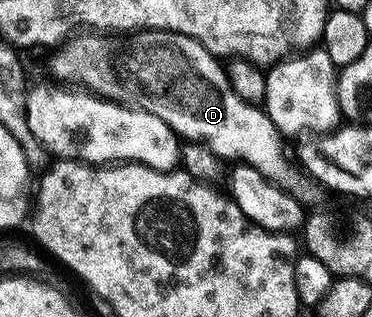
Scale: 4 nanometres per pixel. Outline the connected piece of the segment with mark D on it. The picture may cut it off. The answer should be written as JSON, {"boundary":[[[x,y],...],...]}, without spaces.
{"boundary":[[[137,30],[131,35],[132,54],[124,58],[123,78],[116,67],[116,53],[119,52],[120,46],[112,39],[115,37],[105,36],[100,32],[85,34],[88,34],[85,38],[69,37],[56,50],[61,49],[52,62],[52,70],[61,78],[61,83],[77,82],[80,85],[77,87],[105,100],[115,100],[158,116],[158,120],[166,123],[181,139],[209,146],[222,160],[236,158],[232,160],[252,166],[263,178],[275,182],[281,190],[289,191],[301,204],[309,204],[308,202],[314,201],[322,193],[321,187],[315,181],[304,182],[305,175],[302,170],[300,175],[299,168],[288,163],[288,158],[284,155],[285,139],[270,120],[270,116],[261,107],[246,104],[236,95],[234,88],[228,83],[227,69],[218,61],[217,55],[211,54],[201,42],[173,30]]]}

